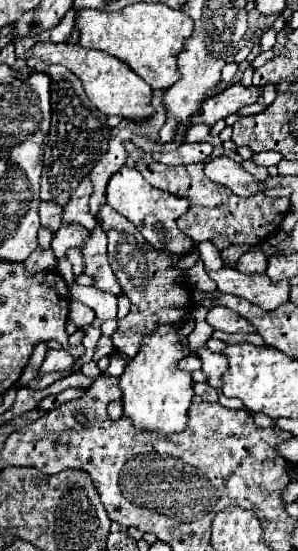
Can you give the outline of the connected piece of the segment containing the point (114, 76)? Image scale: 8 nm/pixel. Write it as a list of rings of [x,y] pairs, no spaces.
[[[36,43],[30,51],[19,58],[27,60],[30,57],[37,57],[48,63],[60,63],[68,71],[72,71],[82,81],[88,99],[104,115],[122,115],[126,119],[130,117],[146,119],[154,115],[154,109],[150,105],[152,87],[148,87],[148,83],[142,81],[142,77],[138,77],[132,69],[128,69],[128,65],[124,65],[120,59],[112,57],[110,53],[84,49],[80,45],[68,45],[68,43]]]

